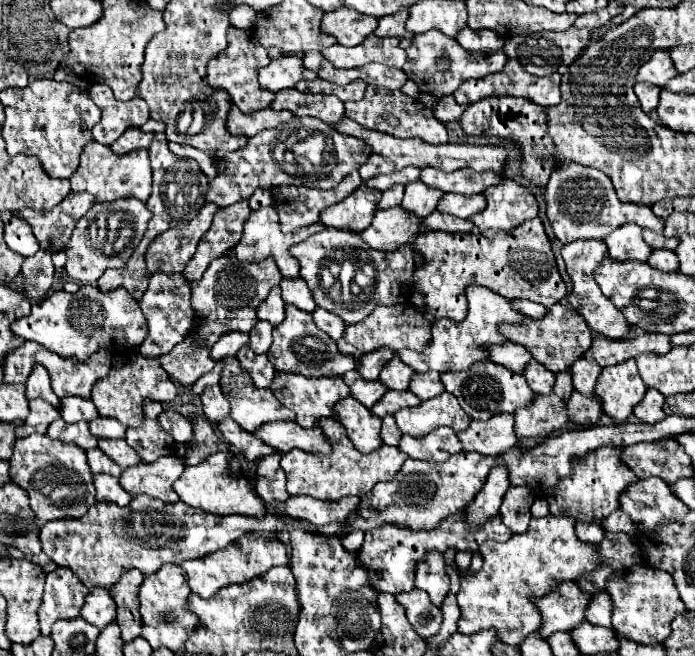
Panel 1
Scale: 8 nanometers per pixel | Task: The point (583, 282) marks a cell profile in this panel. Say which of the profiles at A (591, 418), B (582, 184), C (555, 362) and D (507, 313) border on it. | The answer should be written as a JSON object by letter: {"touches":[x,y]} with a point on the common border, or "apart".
{"A":"apart","B":{"touches":[584,239]},"C":{"touches":[579,313]},"D":"apart"}

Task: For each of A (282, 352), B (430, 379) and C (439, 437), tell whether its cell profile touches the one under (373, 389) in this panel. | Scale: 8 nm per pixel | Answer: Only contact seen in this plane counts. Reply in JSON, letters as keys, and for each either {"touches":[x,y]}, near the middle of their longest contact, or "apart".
{"A":{"touches":[348,371]},"B":"apart","C":"apart"}

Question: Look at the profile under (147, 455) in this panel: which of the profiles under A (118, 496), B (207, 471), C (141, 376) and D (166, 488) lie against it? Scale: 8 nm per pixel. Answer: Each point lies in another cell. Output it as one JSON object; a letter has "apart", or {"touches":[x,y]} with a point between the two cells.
{"A":"apart","B":"apart","C":{"touches":[142,411]},"D":{"touches":[157,458]}}

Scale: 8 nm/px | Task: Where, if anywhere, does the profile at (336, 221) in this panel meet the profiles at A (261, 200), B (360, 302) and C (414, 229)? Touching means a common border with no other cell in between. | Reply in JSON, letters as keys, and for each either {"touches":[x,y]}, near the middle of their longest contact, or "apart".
{"A":"apart","B":{"touches":[342,230]},"C":{"touches":[370,223]}}

